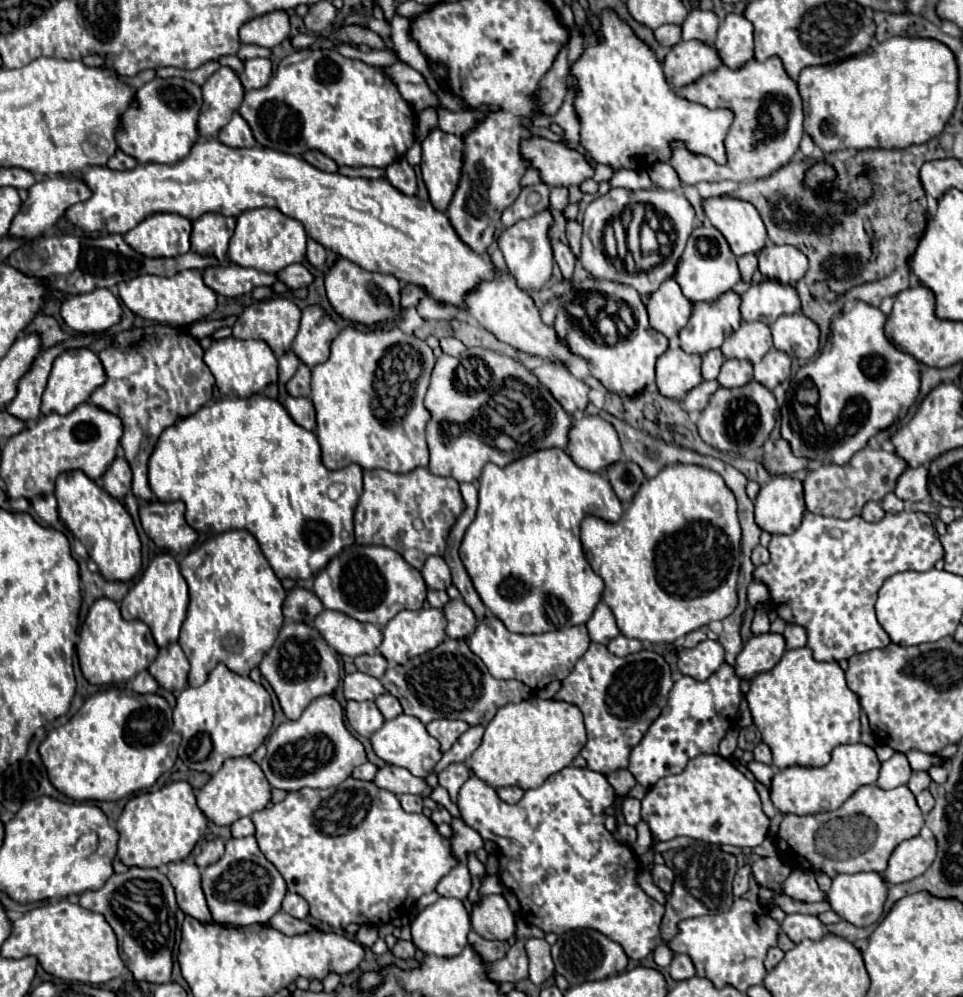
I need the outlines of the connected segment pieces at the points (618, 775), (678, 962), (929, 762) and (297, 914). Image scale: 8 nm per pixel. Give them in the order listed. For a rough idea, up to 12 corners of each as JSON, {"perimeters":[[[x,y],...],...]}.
{"perimeters":[[[617,770],[607,776],[615,794],[625,798],[637,784],[629,770]],[[677,954],[669,964],[673,980],[689,980],[695,968],[689,956]],[[909,752],[913,770],[929,770],[943,764],[943,758],[925,752]],[[287,892],[283,912],[305,920],[309,904],[299,894]]]}

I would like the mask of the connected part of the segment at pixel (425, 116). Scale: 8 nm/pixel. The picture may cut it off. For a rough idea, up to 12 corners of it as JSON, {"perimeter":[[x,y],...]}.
{"perimeter":[[427,108],[417,116],[421,142],[437,124],[437,110]]}

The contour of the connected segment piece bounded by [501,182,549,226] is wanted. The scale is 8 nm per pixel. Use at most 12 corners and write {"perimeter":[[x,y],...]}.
{"perimeter":[[549,186],[521,190],[503,210],[503,226],[513,226],[549,208]]}

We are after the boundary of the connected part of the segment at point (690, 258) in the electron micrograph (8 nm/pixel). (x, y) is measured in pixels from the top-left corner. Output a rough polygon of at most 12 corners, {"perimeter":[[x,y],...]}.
{"perimeter":[[697,226],[675,280],[709,302],[741,280],[723,234]]}

